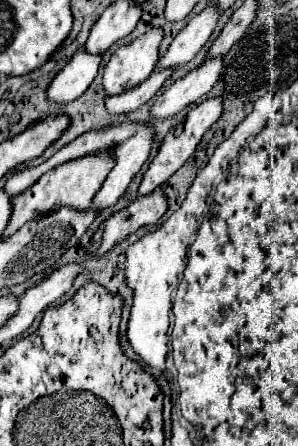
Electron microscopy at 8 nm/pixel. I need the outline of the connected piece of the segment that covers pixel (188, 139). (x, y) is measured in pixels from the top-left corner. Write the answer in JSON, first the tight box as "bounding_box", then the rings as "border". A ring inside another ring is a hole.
{"bounding_box":[138,97,224,195],"border":[[[210,97],[210,99],[204,99],[202,103],[198,103],[196,107],[192,107],[192,109],[188,111],[184,123],[180,123],[178,127],[174,127],[174,129],[166,135],[166,139],[164,139],[162,145],[160,145],[158,155],[156,155],[154,161],[150,163],[148,171],[144,173],[144,179],[142,179],[140,189],[138,189],[140,195],[152,193],[158,185],[166,183],[166,181],[168,181],[168,179],[184,165],[184,161],[188,161],[188,157],[196,151],[196,147],[198,147],[198,143],[200,143],[200,139],[202,139],[202,135],[204,135],[204,133],[220,119],[220,115],[222,115],[222,105],[224,105],[222,97]]]}

